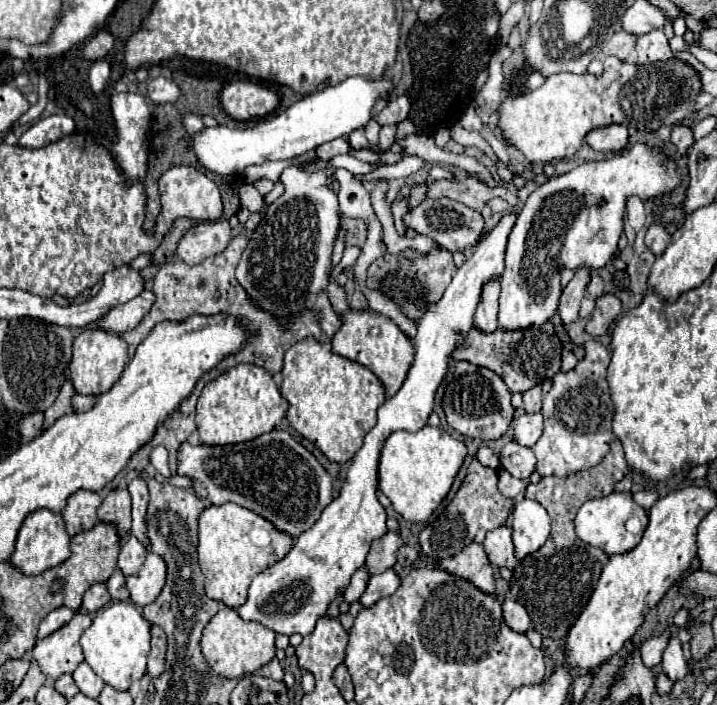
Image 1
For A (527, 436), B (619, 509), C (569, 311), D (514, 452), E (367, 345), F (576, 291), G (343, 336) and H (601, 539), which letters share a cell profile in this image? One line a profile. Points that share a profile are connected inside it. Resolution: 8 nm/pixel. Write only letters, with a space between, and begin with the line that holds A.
A
B H
C F
D
E G

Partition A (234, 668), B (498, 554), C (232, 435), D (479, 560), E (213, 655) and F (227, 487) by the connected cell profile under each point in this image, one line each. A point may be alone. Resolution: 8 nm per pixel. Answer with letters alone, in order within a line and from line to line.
A E
B
C
D
F

